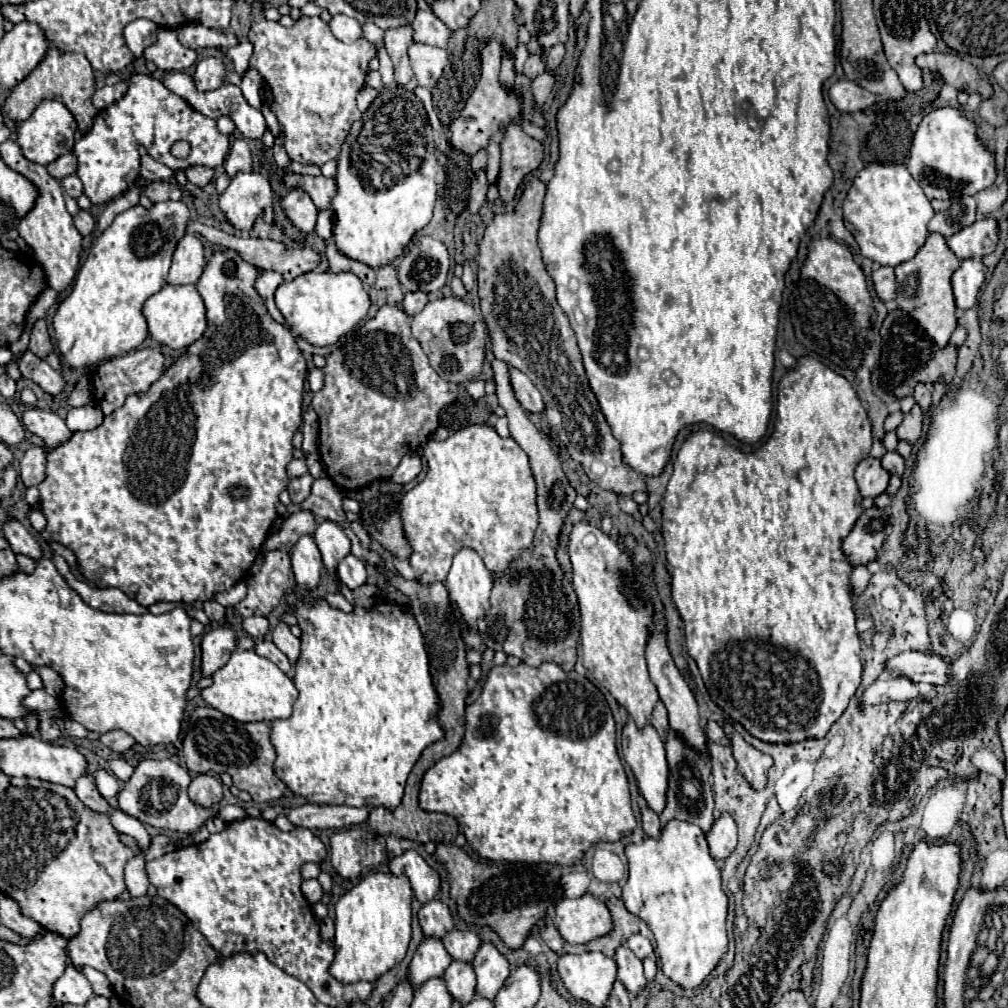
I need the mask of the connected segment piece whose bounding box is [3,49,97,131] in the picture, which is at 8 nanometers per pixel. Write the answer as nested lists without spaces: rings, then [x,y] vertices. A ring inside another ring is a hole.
[[[49,49],[45,59],[39,63],[35,71],[31,71],[7,97],[3,111],[7,113],[9,119],[15,123],[23,123],[31,113],[37,109],[37,105],[45,99],[61,101],[63,105],[69,107],[69,111],[75,115],[79,129],[87,131],[93,123],[93,117],[97,115],[97,109],[91,103],[91,97],[95,93],[95,75],[93,69],[83,53],[65,53],[59,49]]]

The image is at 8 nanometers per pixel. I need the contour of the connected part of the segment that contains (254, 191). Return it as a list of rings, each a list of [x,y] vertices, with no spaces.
[[[255,171],[237,173],[221,195],[219,207],[235,227],[251,229],[265,205],[271,203],[271,195],[271,185],[265,175]]]

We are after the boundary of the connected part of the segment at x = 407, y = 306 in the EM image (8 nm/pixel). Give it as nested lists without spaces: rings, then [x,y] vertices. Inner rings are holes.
[[[423,291],[405,293],[405,299],[403,299],[403,311],[405,311],[409,317],[413,317],[413,315],[417,315],[427,303],[429,303],[429,299],[427,299],[427,293],[423,293]]]

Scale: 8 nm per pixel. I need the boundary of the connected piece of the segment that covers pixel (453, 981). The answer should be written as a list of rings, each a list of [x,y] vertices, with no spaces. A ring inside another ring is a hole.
[[[451,961],[445,971],[445,983],[453,999],[469,1003],[475,997],[475,969],[469,961]]]

